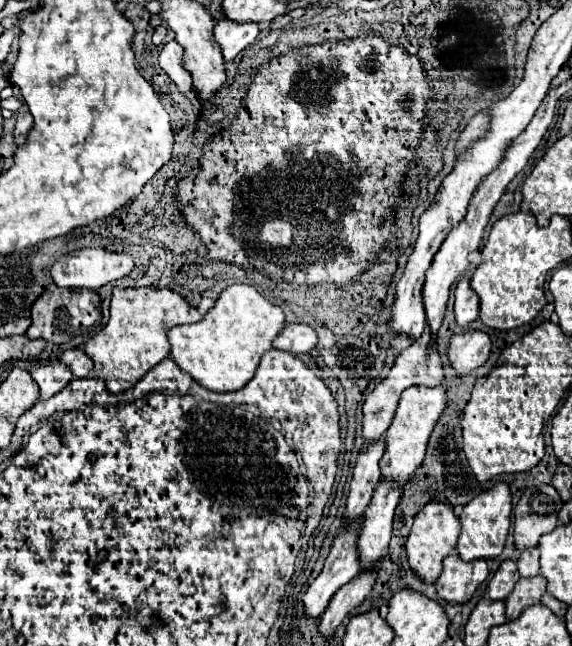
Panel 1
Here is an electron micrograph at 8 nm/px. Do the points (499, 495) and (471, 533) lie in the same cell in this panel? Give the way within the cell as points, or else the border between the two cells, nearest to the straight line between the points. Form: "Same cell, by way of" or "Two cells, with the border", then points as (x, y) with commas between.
Same cell, by way of (488, 511)

